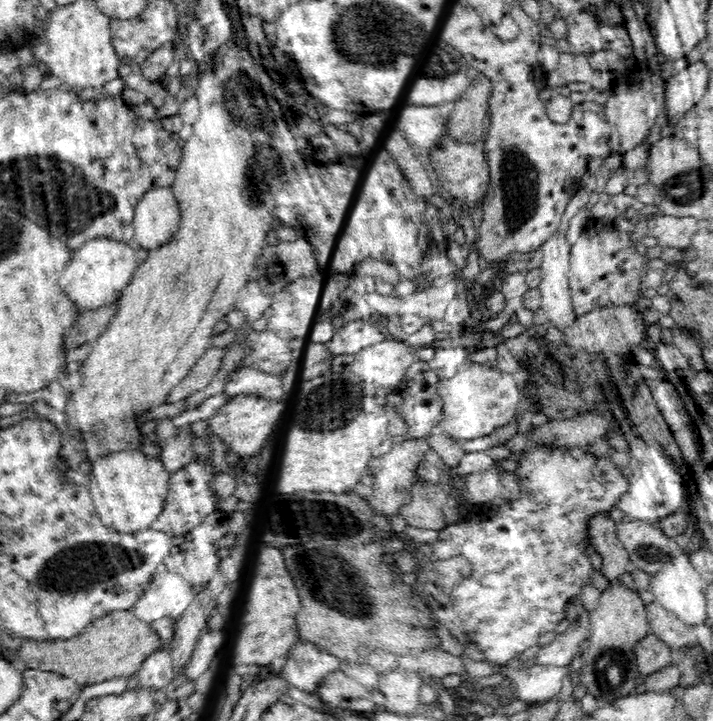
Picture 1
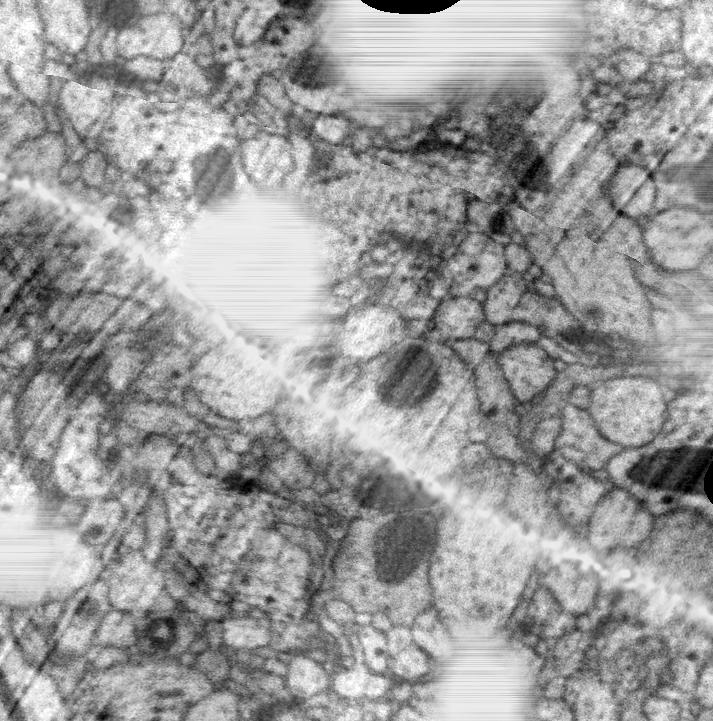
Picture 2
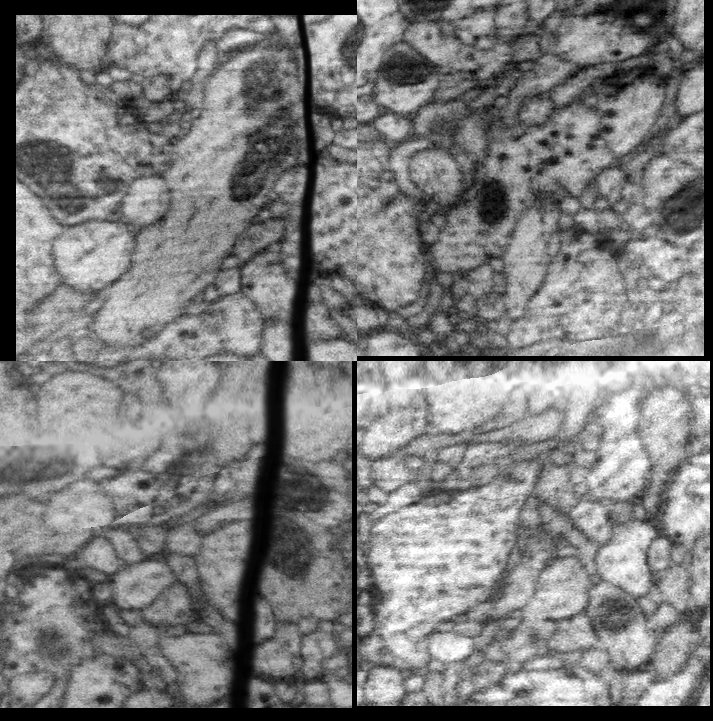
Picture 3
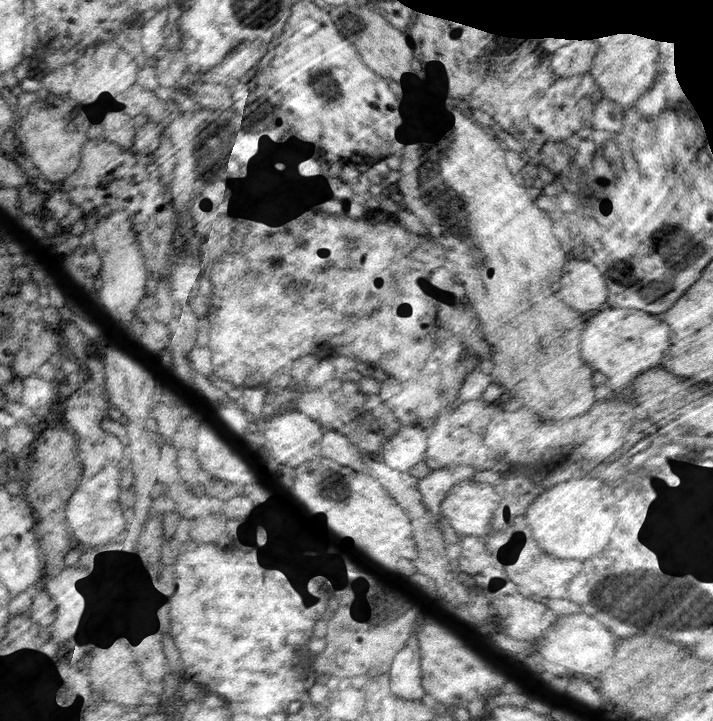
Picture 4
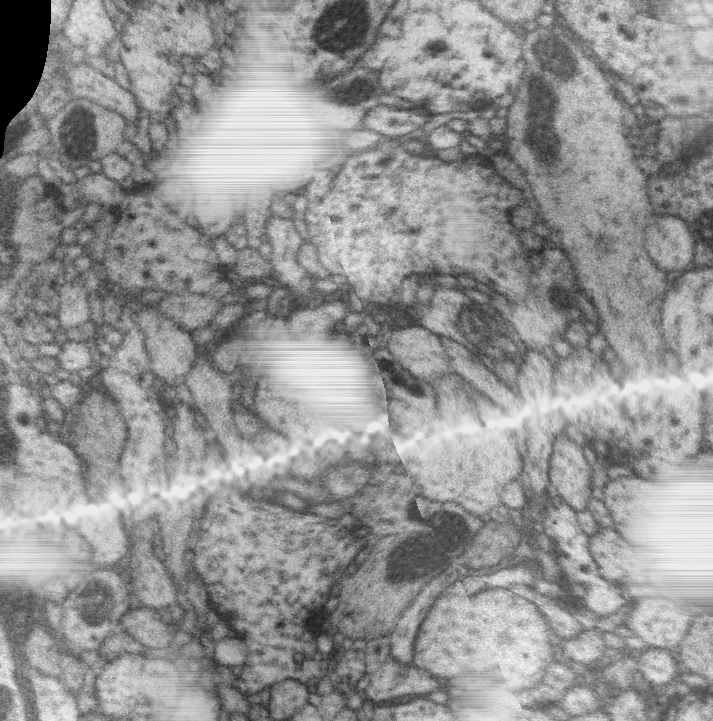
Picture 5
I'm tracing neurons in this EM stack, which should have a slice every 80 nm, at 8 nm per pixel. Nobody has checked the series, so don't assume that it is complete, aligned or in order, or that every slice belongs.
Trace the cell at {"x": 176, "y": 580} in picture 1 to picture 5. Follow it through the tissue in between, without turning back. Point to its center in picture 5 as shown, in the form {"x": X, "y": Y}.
{"x": 658, "y": 622}

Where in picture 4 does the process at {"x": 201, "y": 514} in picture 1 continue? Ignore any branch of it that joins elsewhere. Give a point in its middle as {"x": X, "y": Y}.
{"x": 540, "y": 578}

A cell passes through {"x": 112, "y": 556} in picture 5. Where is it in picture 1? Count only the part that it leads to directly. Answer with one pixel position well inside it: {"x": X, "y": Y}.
{"x": 681, "y": 589}

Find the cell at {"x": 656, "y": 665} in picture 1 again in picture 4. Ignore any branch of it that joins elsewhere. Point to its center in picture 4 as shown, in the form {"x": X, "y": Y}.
{"x": 106, "y": 720}

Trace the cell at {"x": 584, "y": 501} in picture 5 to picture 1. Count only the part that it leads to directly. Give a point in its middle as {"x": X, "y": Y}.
{"x": 244, "y": 423}

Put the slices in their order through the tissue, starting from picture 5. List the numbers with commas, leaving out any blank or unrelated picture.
5, 4, 3, 2, 1

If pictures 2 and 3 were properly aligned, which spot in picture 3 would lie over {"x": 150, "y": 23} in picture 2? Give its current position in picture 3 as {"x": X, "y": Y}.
{"x": 600, "y": 26}

